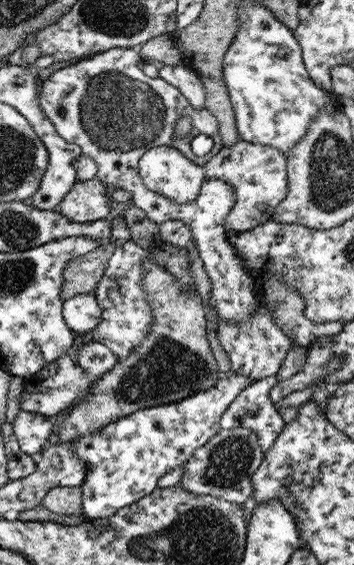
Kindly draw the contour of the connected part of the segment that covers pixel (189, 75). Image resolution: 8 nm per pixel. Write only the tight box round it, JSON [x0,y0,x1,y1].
[158,65,206,109]

